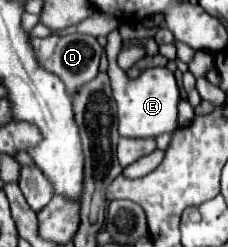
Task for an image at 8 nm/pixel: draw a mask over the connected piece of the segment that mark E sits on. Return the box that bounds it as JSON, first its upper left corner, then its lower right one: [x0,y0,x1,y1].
[105,29,180,139]

